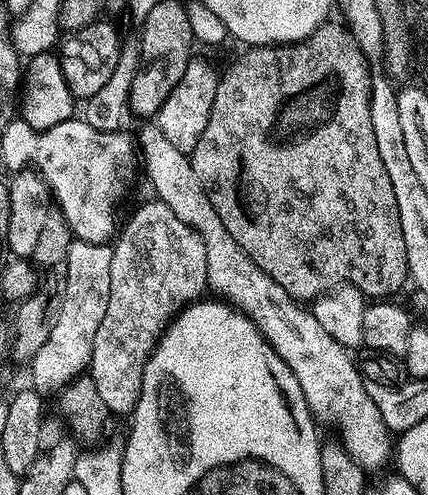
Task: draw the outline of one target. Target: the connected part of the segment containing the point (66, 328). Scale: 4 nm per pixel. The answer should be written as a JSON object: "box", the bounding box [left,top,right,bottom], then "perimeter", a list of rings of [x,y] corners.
{"box":[30,239,112,394],"perimeter":[[[73,239],[66,254],[66,290],[62,298],[62,306],[56,315],[54,326],[50,326],[50,338],[34,354],[30,361],[32,368],[31,387],[41,394],[47,392],[59,393],[67,389],[68,385],[77,376],[85,375],[86,369],[92,362],[92,343],[94,334],[98,334],[98,325],[102,323],[102,314],[106,314],[106,302],[110,302],[110,258],[112,257],[112,244],[105,242],[95,244],[85,240]]]}

